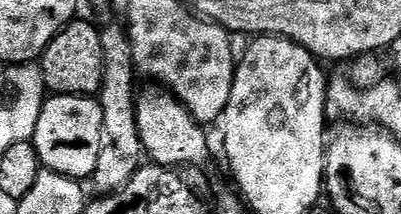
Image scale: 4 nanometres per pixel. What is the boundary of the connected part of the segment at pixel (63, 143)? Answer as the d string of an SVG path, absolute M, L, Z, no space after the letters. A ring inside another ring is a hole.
M50 95L41 107L39 122L35 126L35 134L31 143L39 154L42 165L48 171L69 176L72 180L88 181L95 170L95 162L99 162L99 146L103 138L103 110L100 99L91 96L58 96Z

